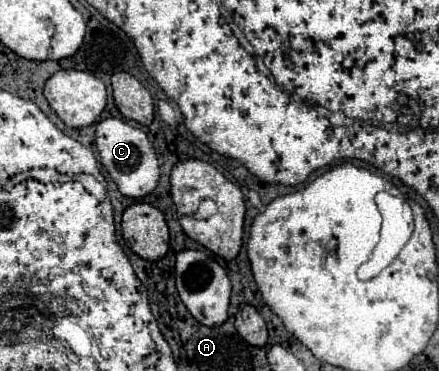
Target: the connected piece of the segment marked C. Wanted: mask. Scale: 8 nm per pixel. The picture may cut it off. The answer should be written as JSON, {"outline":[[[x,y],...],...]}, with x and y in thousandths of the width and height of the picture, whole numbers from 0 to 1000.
{"outline":[[[244,315],[244,321],[221,332],[216,391],[226,402],[235,450],[244,456],[244,466],[253,472],[253,482],[267,493],[271,515],[285,531],[308,531],[312,536],[312,531],[339,526],[358,504],[364,480],[362,434],[344,380],[330,364],[330,353],[321,353],[317,342],[294,337],[280,321]]]}

